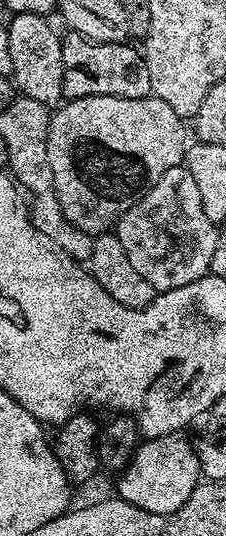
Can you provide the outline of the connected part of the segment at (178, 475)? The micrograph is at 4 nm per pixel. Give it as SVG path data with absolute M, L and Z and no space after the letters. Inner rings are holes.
M177 432L167 437L144 440L131 456L131 462L118 474L118 500L164 515L173 514L180 509L201 481L196 446L190 445L183 436L182 432Z

